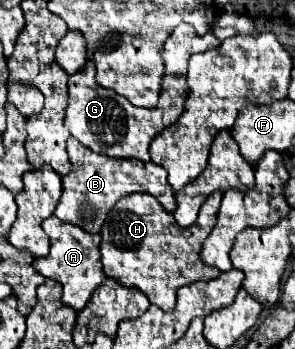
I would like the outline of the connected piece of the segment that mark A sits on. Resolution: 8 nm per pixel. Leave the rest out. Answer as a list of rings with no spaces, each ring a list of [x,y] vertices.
[[[55,215],[47,217],[41,227],[51,239],[51,251],[47,257],[39,257],[33,261],[33,267],[49,279],[57,279],[63,285],[63,303],[73,307],[75,311],[81,311],[83,305],[89,303],[89,297],[93,291],[105,281],[105,273],[99,261],[99,233],[85,233],[79,225],[65,225],[63,221],[57,221]]]

